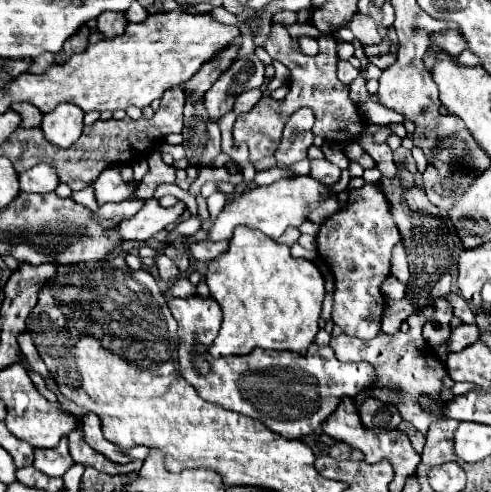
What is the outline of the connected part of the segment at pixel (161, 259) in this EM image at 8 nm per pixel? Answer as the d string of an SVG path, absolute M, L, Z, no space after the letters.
M159 255L157 261L155 261L155 265L157 265L159 277L161 277L163 281L175 281L175 279L179 277L179 269L175 267L175 263L173 263L167 255Z

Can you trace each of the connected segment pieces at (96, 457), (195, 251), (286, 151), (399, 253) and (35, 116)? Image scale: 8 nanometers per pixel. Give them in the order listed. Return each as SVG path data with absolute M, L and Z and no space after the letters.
M71 431L69 433L69 453L75 459L75 463L81 463L85 467L95 467L101 473L109 473L109 475L127 475L127 473L135 473L141 469L141 461L131 461L127 465L119 465L113 463L109 459L105 459L101 453L93 451L81 437L79 431Z
M201 241L201 243L191 243L189 251L191 251L191 257L197 261L213 261L219 255L223 255L227 247L229 247L229 243L205 243L205 241Z
M299 109L293 113L285 125L283 139L275 151L275 159L279 167L291 167L293 163L307 157L307 149L313 143L313 111Z
M397 243L393 247L393 257L391 257L391 275L395 275L399 281L407 283L409 279L409 267L407 267L407 257L405 257L405 247L403 243Z
M13 103L11 109L23 117L23 123L21 123L23 127L39 127L41 125L43 113L37 111L37 107L33 107L29 103Z

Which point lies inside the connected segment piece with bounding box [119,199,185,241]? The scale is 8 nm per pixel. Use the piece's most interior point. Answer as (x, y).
(152, 218)

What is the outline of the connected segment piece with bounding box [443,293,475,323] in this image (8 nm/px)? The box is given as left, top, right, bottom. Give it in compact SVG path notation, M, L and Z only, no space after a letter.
M447 293L447 295L443 295L443 299L447 299L449 303L451 303L451 307L453 307L453 313L463 321L463 323L475 323L475 315L473 315L473 311L471 311L471 307L469 307L469 303L461 297L461 295L455 295L455 293Z

